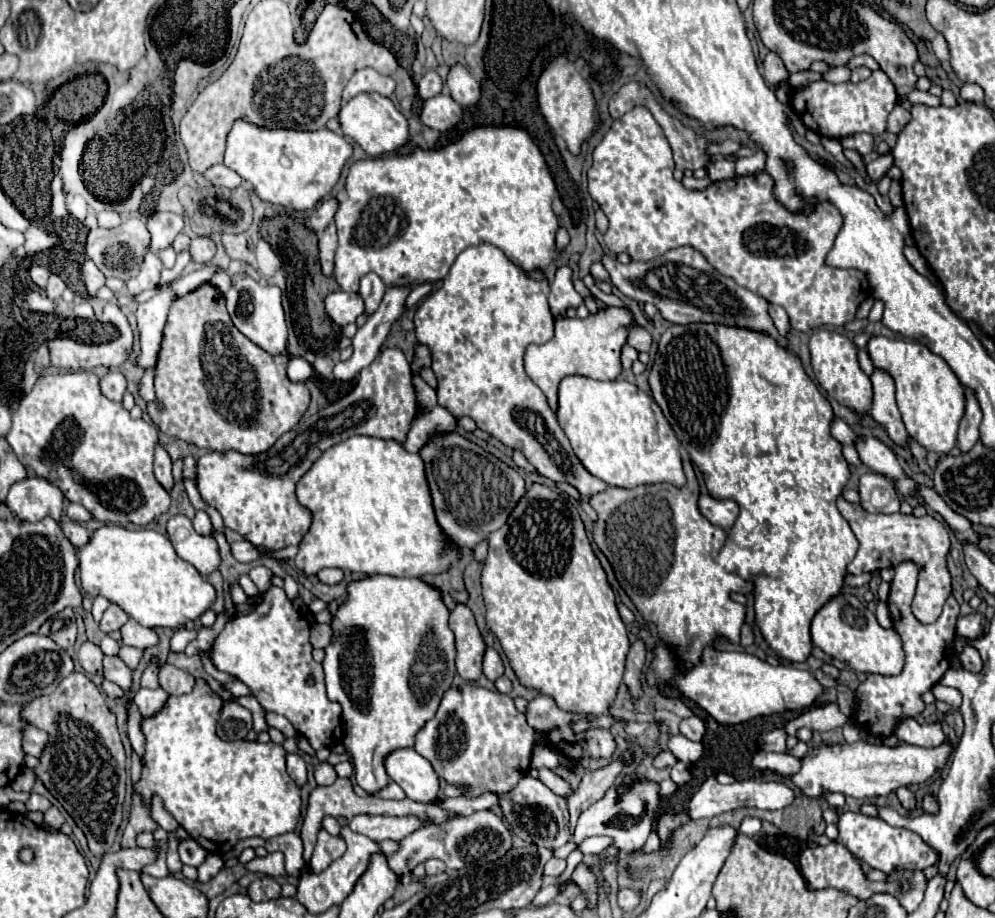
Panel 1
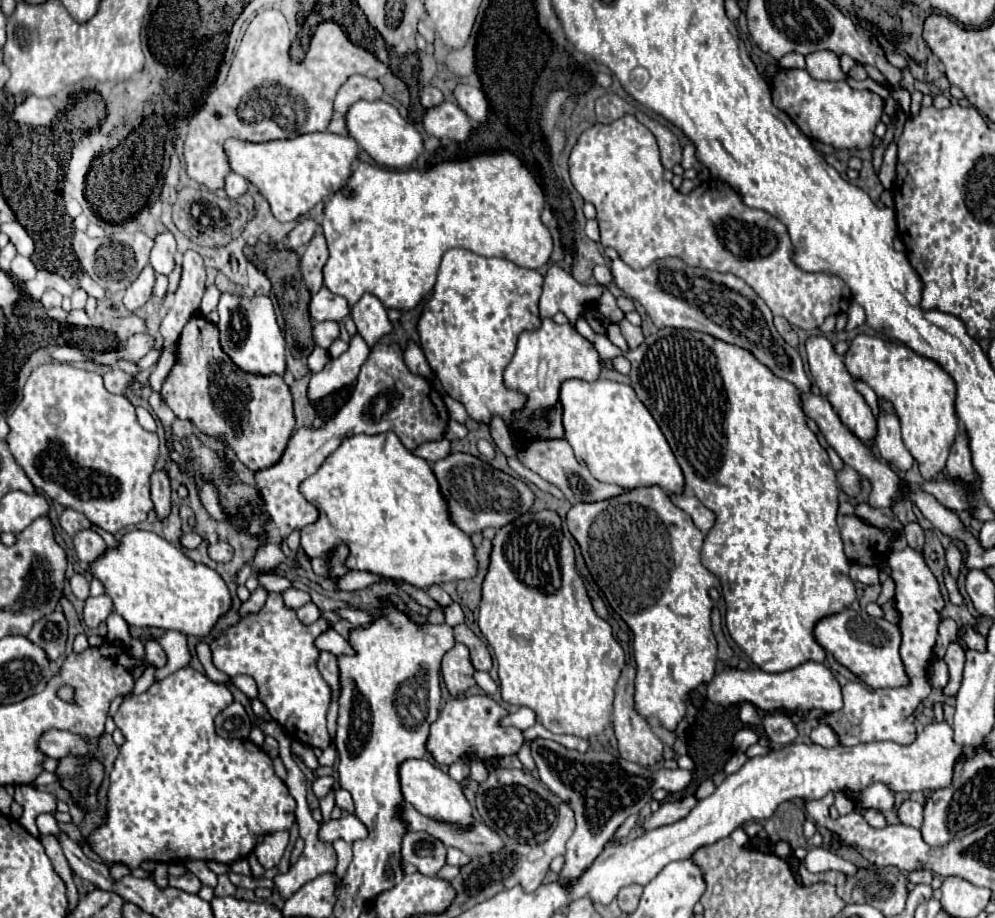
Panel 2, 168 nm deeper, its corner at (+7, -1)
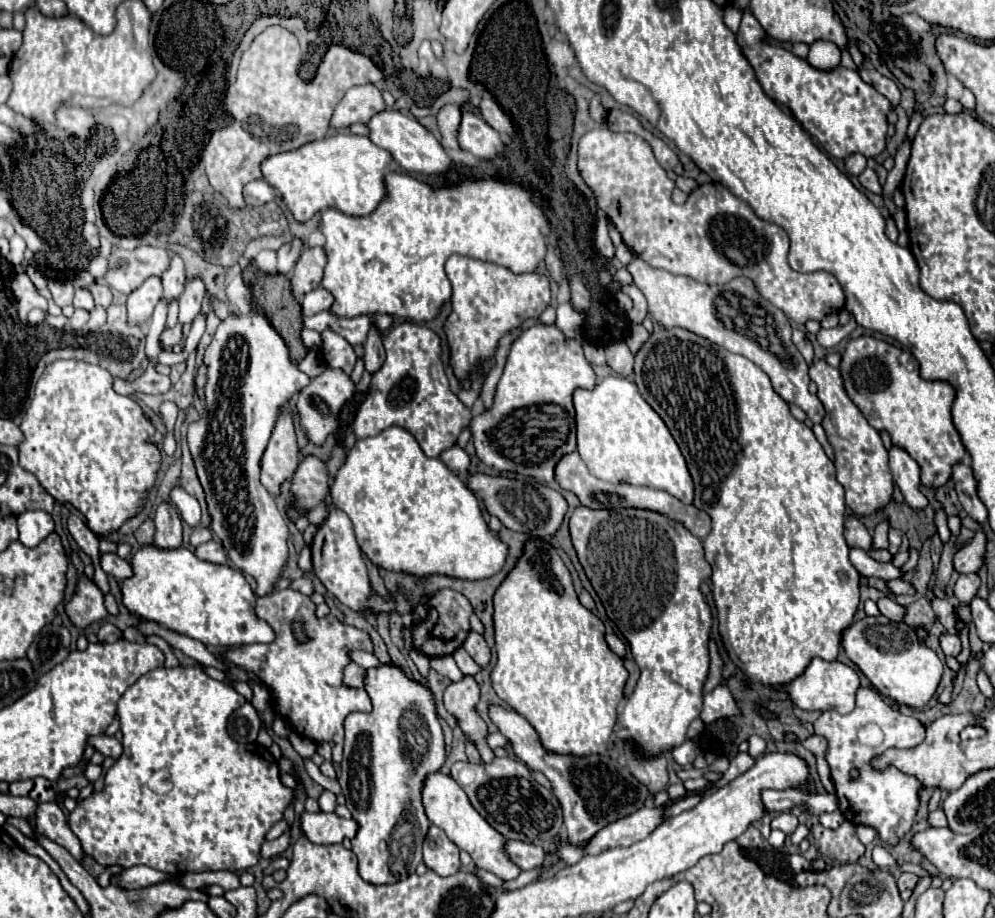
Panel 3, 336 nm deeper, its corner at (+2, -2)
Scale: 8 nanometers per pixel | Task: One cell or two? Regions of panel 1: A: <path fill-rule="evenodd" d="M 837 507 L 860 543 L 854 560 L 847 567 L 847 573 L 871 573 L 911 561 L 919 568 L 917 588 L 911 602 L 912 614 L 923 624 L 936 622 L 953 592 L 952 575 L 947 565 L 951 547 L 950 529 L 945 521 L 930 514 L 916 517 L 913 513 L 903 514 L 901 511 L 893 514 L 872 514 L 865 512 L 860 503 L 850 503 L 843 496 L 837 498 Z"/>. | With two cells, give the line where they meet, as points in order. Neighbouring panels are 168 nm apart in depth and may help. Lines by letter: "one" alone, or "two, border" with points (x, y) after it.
A: one

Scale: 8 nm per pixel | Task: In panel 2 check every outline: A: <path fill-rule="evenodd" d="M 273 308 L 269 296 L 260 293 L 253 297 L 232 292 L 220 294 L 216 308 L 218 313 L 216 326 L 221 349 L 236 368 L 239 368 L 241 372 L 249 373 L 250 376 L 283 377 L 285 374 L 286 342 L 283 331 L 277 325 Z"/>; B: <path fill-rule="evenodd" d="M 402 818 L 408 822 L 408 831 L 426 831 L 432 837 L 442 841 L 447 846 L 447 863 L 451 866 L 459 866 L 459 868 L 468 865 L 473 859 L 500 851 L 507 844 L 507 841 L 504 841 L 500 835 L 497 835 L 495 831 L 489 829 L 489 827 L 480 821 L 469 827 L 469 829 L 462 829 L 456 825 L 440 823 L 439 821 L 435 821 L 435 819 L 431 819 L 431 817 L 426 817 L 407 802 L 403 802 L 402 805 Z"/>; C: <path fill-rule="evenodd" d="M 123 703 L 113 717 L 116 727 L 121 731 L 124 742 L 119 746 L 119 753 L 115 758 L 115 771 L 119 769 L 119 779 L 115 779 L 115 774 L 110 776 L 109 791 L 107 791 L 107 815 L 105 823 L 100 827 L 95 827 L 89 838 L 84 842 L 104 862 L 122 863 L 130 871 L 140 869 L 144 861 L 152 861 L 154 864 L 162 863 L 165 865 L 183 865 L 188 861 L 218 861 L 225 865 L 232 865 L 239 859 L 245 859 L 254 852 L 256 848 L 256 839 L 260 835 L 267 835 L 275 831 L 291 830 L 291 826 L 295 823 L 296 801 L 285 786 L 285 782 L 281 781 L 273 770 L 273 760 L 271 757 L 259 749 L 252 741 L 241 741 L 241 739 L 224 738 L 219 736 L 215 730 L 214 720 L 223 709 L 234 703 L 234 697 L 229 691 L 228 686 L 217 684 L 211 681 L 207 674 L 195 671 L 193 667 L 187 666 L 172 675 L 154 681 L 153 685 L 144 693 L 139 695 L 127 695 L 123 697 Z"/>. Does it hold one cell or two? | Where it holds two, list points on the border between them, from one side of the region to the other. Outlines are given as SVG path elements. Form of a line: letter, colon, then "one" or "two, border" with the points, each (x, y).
A: one
B: two, border (447, 848), (449, 846), (458, 848), (471, 859)
C: one

